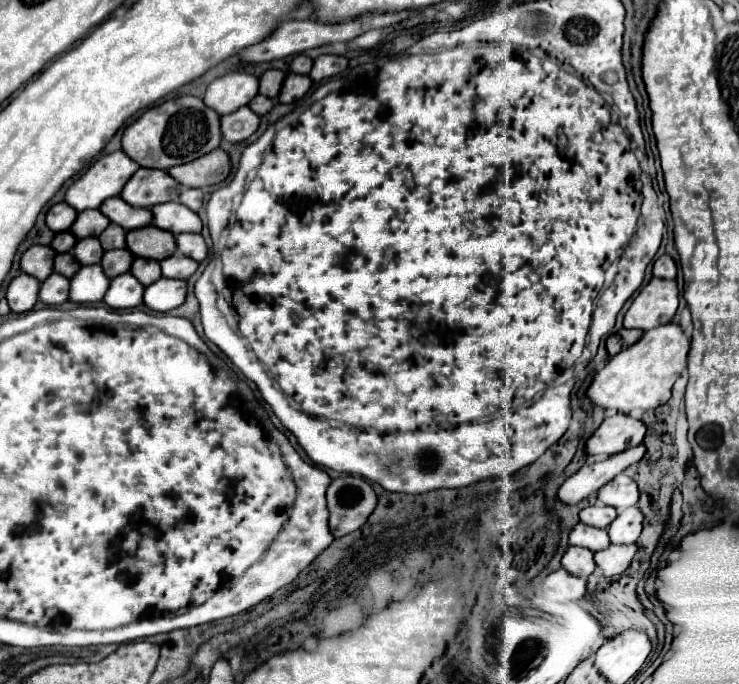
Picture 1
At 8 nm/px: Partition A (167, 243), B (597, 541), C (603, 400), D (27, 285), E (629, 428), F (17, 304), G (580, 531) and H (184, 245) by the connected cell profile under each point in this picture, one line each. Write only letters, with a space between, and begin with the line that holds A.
A
B G
C
D F
E
H

